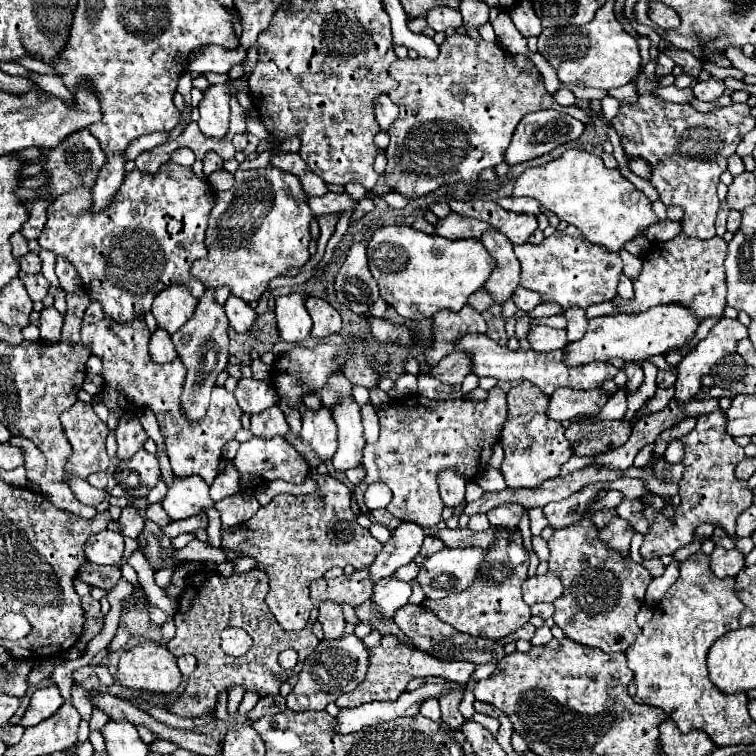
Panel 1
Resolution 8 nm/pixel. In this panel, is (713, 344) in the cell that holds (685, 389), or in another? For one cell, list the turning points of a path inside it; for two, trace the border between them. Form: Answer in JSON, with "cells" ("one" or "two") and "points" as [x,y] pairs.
{"cells":"one","points":[[699,366]]}

